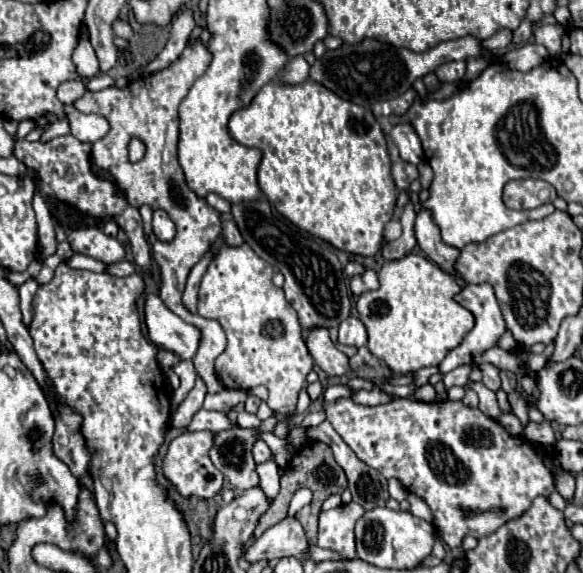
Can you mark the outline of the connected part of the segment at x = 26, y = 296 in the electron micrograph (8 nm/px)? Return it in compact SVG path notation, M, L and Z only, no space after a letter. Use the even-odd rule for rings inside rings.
M28 279L24 285L18 287L18 293L20 293L20 311L22 311L22 321L24 325L28 327L32 323L32 297L36 293L38 285L34 279Z

